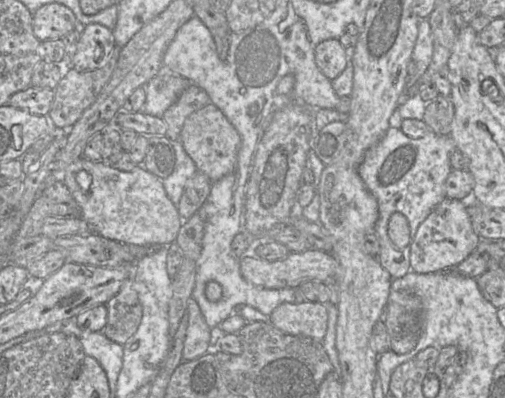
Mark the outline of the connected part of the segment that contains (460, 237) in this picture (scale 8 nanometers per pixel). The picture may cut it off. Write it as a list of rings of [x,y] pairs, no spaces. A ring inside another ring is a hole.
[[[446,197],[419,225],[410,244],[410,267],[416,273],[453,270],[478,247],[481,238],[475,233],[464,201]]]

